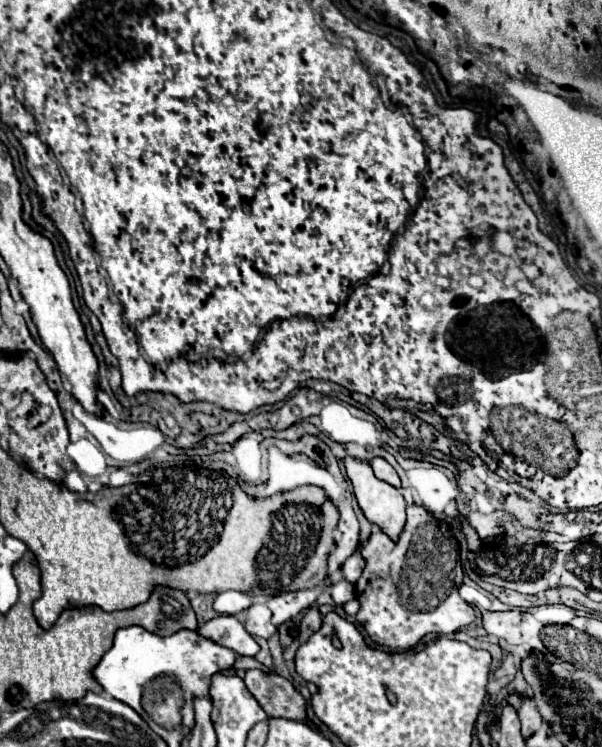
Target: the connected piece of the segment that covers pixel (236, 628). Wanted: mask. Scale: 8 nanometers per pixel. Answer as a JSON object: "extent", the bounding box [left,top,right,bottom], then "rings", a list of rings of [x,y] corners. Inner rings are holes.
{"extent":[196,614,260,656],"rings":[[[220,614],[220,616],[200,624],[196,632],[202,638],[208,638],[220,646],[226,646],[242,656],[256,656],[260,650],[260,646],[254,642],[254,638],[246,632],[246,628],[238,622],[236,616]]]}

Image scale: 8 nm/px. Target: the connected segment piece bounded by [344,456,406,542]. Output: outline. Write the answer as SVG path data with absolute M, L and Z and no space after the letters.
M346 456L344 464L346 464L346 474L348 474L348 478L352 482L352 488L354 488L354 496L358 500L364 516L372 524L380 526L396 542L400 532L402 532L402 528L404 528L404 522L406 522L406 500L402 496L402 492L398 488L394 488L392 484L376 478L372 466L366 460L358 460L358 458Z

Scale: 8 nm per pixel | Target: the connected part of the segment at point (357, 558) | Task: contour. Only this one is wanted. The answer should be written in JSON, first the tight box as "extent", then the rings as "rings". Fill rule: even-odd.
{"extent":[342,552,366,584],"rings":[[[354,552],[354,554],[352,554],[352,556],[342,564],[342,570],[344,570],[346,580],[354,584],[354,582],[360,578],[364,566],[366,566],[366,560],[362,558],[362,554],[360,554],[360,552]]]}

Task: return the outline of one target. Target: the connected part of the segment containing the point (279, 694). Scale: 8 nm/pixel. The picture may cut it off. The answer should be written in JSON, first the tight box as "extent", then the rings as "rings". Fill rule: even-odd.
{"extent":[244,670,310,724],"rings":[[[248,670],[244,682],[258,704],[264,708],[268,718],[286,718],[302,724],[310,724],[308,702],[292,686],[290,680],[282,678],[276,672]]]}

